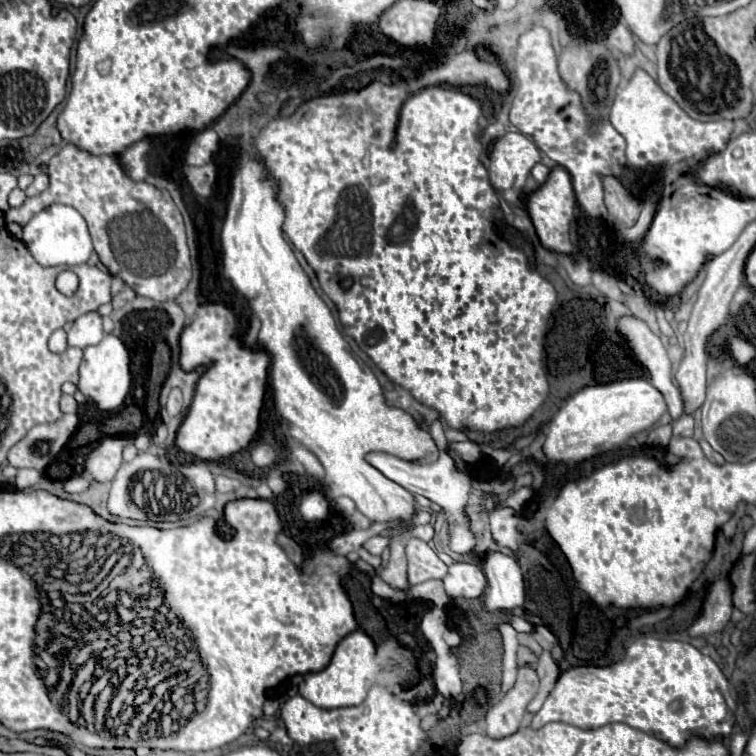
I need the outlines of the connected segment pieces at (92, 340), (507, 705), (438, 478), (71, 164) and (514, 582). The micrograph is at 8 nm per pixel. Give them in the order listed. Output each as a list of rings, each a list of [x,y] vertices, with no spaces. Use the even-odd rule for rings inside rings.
[[[88,312],[80,316],[68,330],[68,346],[76,346],[76,348],[98,344],[102,338],[104,338],[102,320],[96,312]]]
[[[530,664],[518,666],[514,686],[486,714],[486,734],[494,738],[510,736],[520,728],[528,702],[538,690],[538,676]]]
[[[440,420],[432,422],[430,430],[434,430],[434,438],[436,438],[436,444],[440,448],[440,458],[434,464],[426,464],[426,466],[410,464],[410,462],[404,462],[404,460],[400,460],[396,456],[382,454],[382,452],[372,452],[370,456],[366,456],[366,460],[370,464],[374,464],[374,468],[378,468],[390,480],[402,484],[406,490],[410,490],[414,494],[422,494],[422,496],[430,498],[432,502],[440,504],[444,514],[446,514],[446,518],[448,518],[448,522],[450,522],[450,536],[452,536],[450,538],[450,550],[464,554],[464,552],[470,552],[474,548],[474,536],[468,530],[468,518],[464,516],[464,506],[466,506],[468,492],[470,492],[470,478],[454,468],[454,462],[448,456],[448,442],[444,438],[442,422]]]
[[[72,144],[52,156],[48,176],[48,190],[26,198],[20,208],[10,208],[8,220],[28,224],[34,214],[54,202],[72,206],[86,220],[94,252],[112,274],[122,278],[136,294],[152,300],[162,302],[180,296],[192,278],[190,250],[182,214],[166,190],[148,182],[134,182],[116,162],[116,156],[90,156]]]
[[[486,552],[482,560],[488,588],[482,596],[486,610],[512,612],[524,604],[524,578],[514,556]]]

